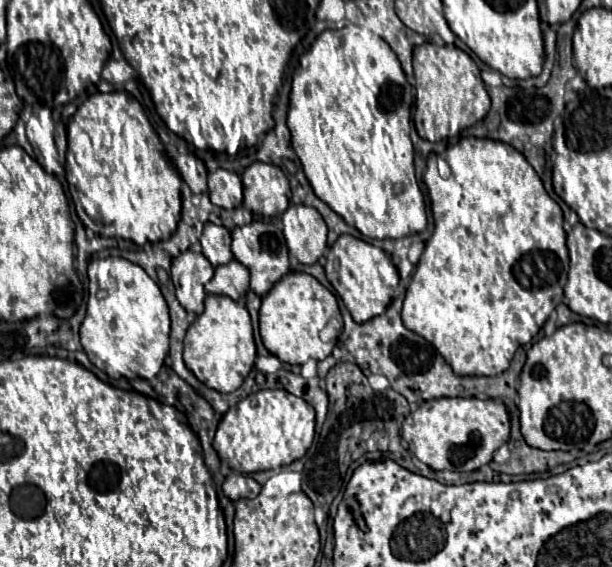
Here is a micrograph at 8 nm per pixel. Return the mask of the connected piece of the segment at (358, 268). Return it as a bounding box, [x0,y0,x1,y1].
[324,234,400,322]

